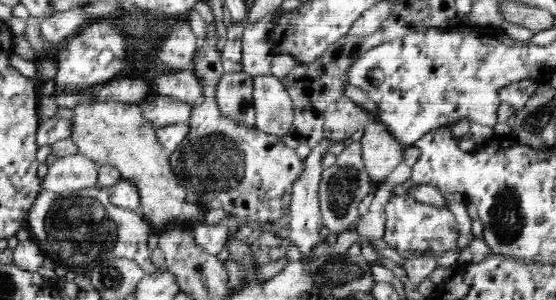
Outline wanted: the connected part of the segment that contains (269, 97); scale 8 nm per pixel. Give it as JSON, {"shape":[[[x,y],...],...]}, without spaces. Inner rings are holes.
{"shape":[[[273,74],[253,76],[256,128],[281,137],[293,124],[294,109],[284,84]]]}

